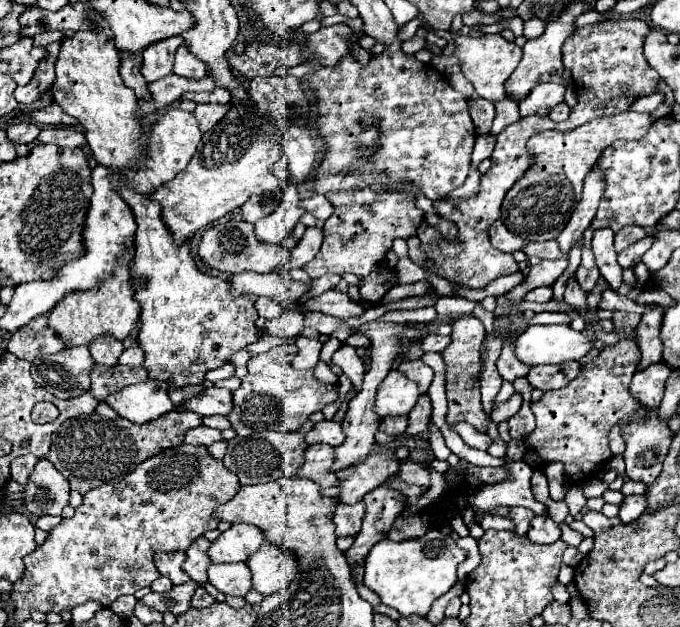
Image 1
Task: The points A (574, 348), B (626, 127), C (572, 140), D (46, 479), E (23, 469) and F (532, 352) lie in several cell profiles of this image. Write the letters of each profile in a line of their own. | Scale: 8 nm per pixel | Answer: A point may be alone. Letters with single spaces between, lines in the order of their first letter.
A F
B C
D
E

